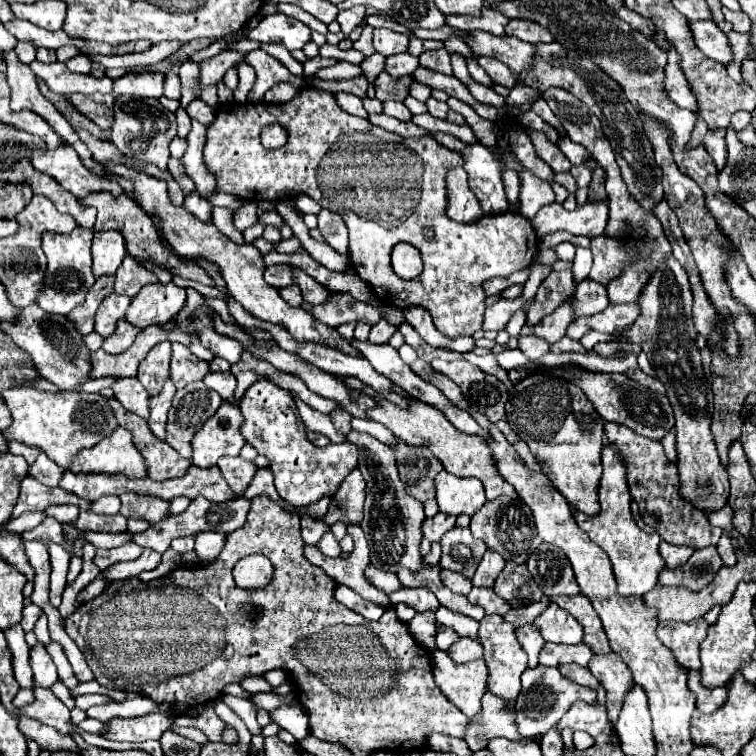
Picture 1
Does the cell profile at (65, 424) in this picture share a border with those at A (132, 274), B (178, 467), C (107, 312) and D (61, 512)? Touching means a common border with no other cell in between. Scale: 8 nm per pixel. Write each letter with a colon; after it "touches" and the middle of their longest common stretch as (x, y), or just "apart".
A: apart
B: touches (113, 412)
C: apart
D: apart

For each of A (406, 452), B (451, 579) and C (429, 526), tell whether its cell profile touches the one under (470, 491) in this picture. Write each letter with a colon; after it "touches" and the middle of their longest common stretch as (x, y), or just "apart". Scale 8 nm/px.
A: touches (434, 484)
B: apart
C: touches (449, 514)

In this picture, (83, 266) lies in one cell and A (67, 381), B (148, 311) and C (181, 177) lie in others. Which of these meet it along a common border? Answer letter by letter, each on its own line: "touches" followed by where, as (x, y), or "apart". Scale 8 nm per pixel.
A: touches (50, 312)
B: apart
C: apart

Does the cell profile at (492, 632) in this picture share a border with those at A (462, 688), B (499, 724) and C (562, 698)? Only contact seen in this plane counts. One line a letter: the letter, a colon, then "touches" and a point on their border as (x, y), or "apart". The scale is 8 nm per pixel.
A: touches (487, 672)
B: touches (499, 696)
C: touches (521, 686)

